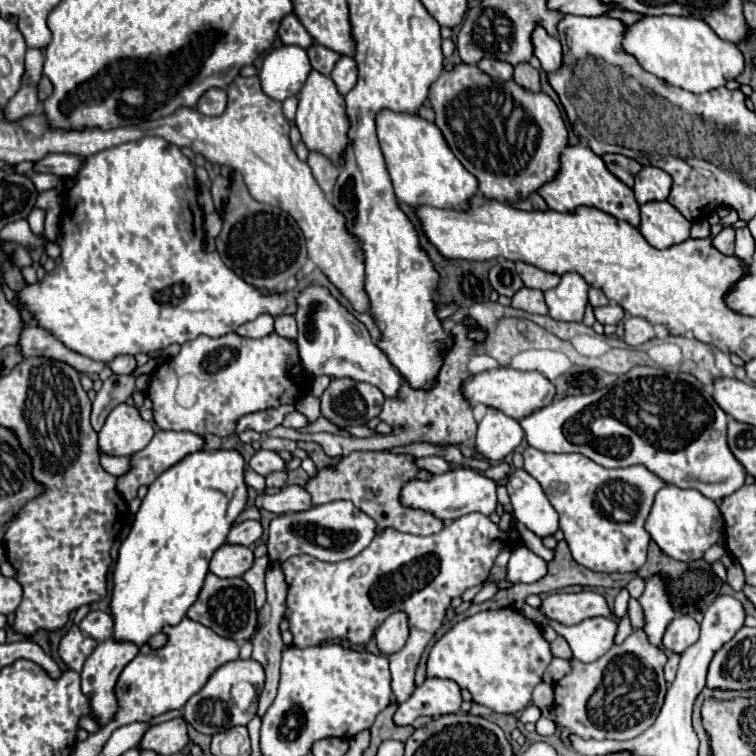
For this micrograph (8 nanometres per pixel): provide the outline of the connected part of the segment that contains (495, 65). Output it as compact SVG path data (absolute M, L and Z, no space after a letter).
M482 58L476 66L496 80L510 80L512 78L512 66L508 62L502 62L496 58Z

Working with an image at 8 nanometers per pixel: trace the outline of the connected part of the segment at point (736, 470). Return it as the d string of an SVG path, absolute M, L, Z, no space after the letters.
M634 366L626 374L618 376L612 386L600 388L592 394L554 400L552 404L524 416L520 426L528 444L536 450L554 454L578 452L604 468L626 468L642 464L666 484L696 488L704 496L720 500L736 492L746 478L744 468L740 468L740 462L732 456L726 444L726 422L728 414L716 404L714 388L704 386L696 376L686 372L674 374L650 366Z

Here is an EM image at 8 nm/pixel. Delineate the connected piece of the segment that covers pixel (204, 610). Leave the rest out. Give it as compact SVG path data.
M208 574L196 604L192 604L192 608L188 610L188 618L204 626L210 626L216 634L224 638L232 638L238 644L242 644L252 636L254 624L256 624L254 592L250 588L250 594L248 594L248 584L242 578L218 578L216 574Z

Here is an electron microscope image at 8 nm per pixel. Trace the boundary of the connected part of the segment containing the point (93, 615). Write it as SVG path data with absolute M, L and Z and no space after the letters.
M92 610L82 622L80 630L88 636L92 636L98 642L104 642L112 636L112 616L102 610Z

